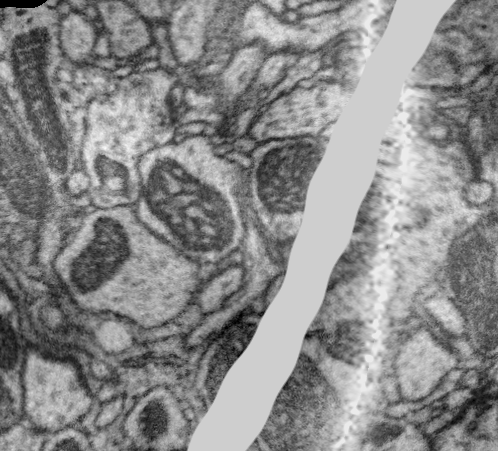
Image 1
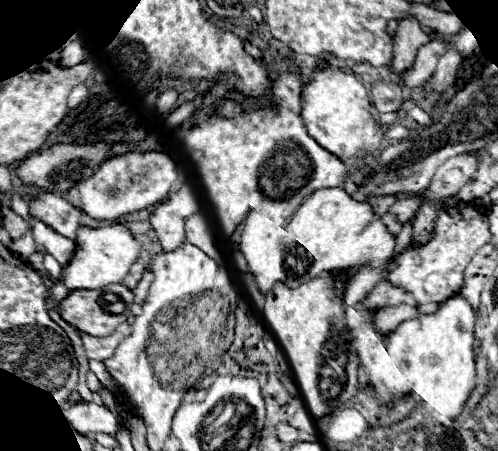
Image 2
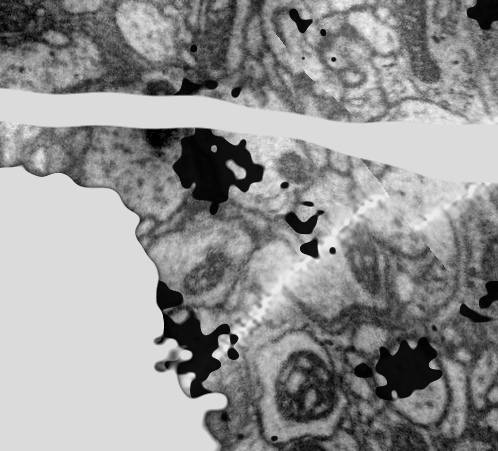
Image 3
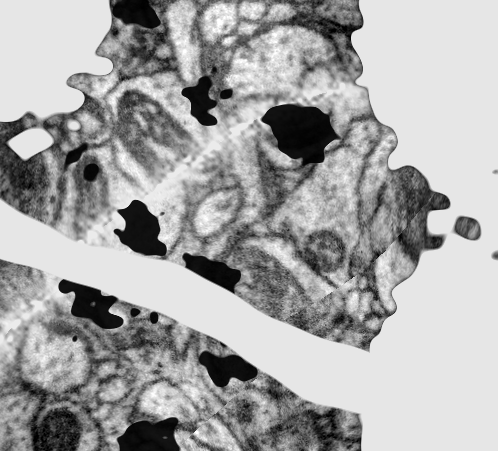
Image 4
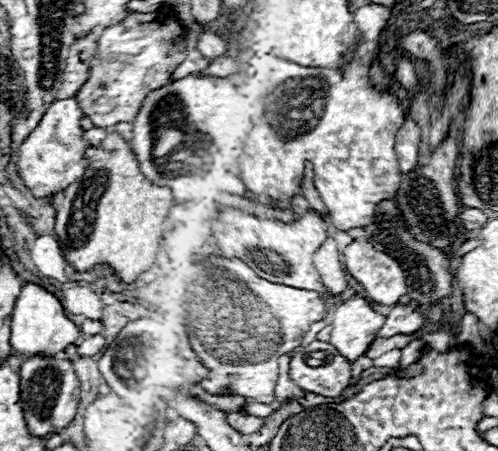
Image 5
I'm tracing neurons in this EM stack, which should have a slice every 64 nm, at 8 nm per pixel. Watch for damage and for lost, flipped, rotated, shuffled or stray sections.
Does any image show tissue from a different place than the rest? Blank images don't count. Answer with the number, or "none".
none

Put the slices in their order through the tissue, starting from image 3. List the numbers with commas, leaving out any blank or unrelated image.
3, 2, 5, 1, 4

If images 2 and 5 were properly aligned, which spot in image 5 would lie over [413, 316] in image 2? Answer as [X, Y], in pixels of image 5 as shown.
[93, 136]

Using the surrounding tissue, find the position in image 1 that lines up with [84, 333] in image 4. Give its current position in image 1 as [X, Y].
[83, 345]

